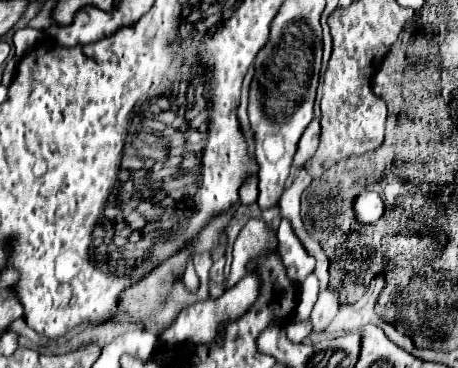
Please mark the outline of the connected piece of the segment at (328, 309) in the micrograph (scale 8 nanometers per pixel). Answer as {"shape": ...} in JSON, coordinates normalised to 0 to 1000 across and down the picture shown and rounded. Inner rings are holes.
{"shape":[[[701,788],[697,793],[697,815],[688,821],[683,832],[683,848],[679,848],[679,880],[683,880],[683,902],[705,902],[718,875],[731,864],[736,853],[736,799],[727,793],[714,793],[714,788]]]}

